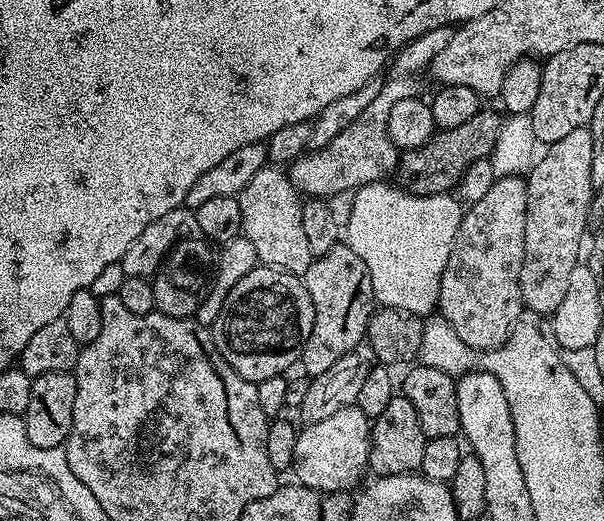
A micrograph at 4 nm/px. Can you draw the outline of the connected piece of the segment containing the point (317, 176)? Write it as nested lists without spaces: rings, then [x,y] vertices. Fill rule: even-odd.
[[[444,26],[406,44],[392,59],[393,75],[384,79],[379,96],[375,96],[375,100],[371,100],[371,104],[367,104],[367,108],[355,116],[352,124],[347,124],[347,128],[343,128],[343,132],[339,132],[339,136],[335,136],[335,140],[331,140],[331,144],[322,150],[313,150],[288,163],[287,173],[294,188],[313,200],[333,200],[336,194],[348,195],[363,186],[372,186],[373,183],[382,181],[386,177],[384,174],[390,175],[399,161],[399,151],[387,132],[391,108],[395,108],[399,100],[418,97],[420,90],[417,89],[421,82],[413,75],[413,70],[428,71],[435,56],[447,48],[447,40],[451,40],[452,35],[453,30]]]

